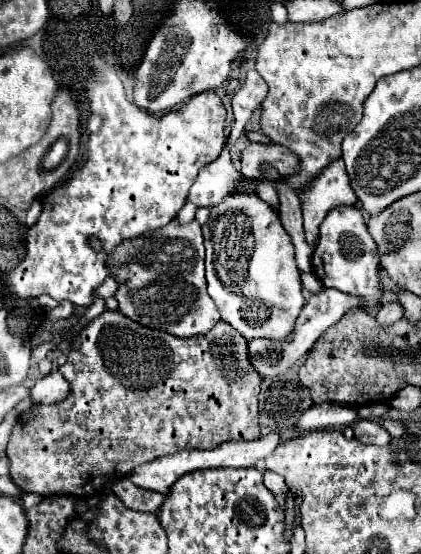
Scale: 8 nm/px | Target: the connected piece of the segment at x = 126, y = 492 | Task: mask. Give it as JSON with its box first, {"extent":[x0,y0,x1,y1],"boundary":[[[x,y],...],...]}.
{"extent":[111,478,165,514],"boundary":[[[129,478],[117,480],[111,486],[111,490],[123,500],[123,504],[127,504],[127,508],[135,508],[139,512],[153,512],[155,514],[165,500],[163,494],[155,494],[153,490],[137,488]]]}

